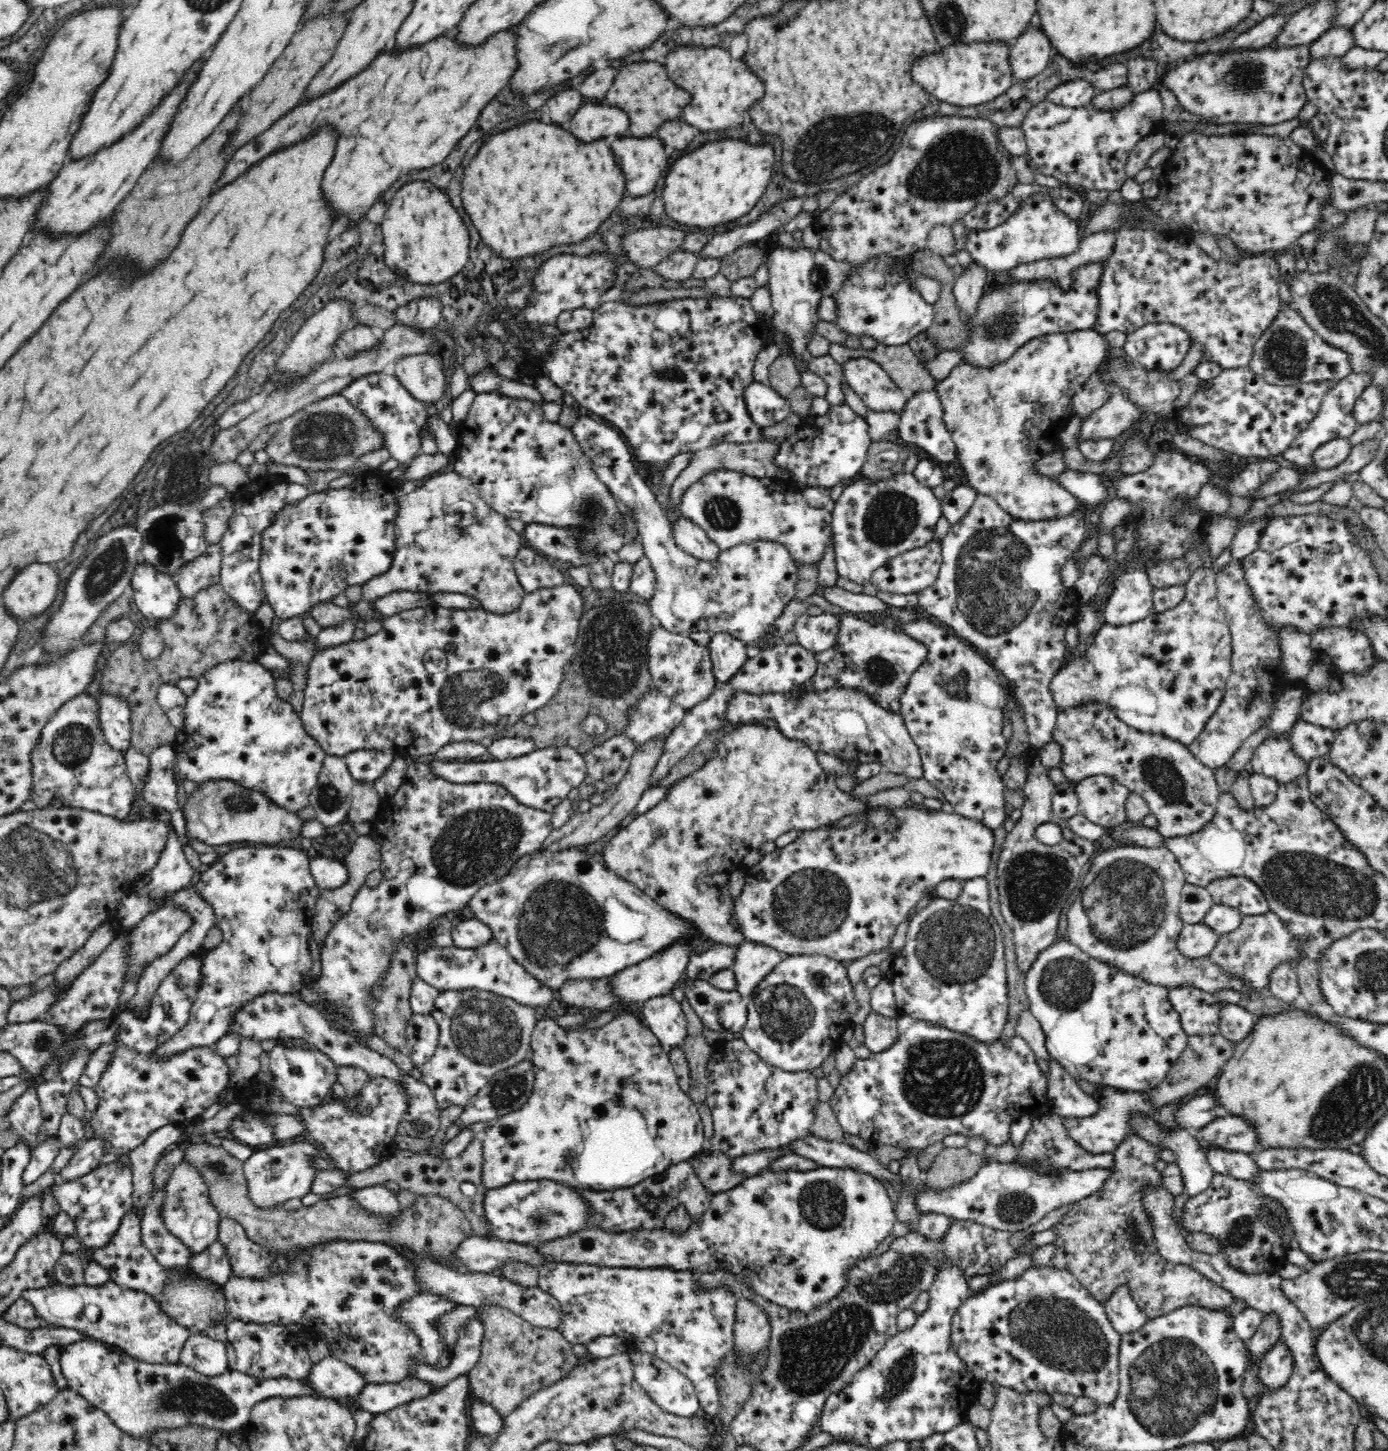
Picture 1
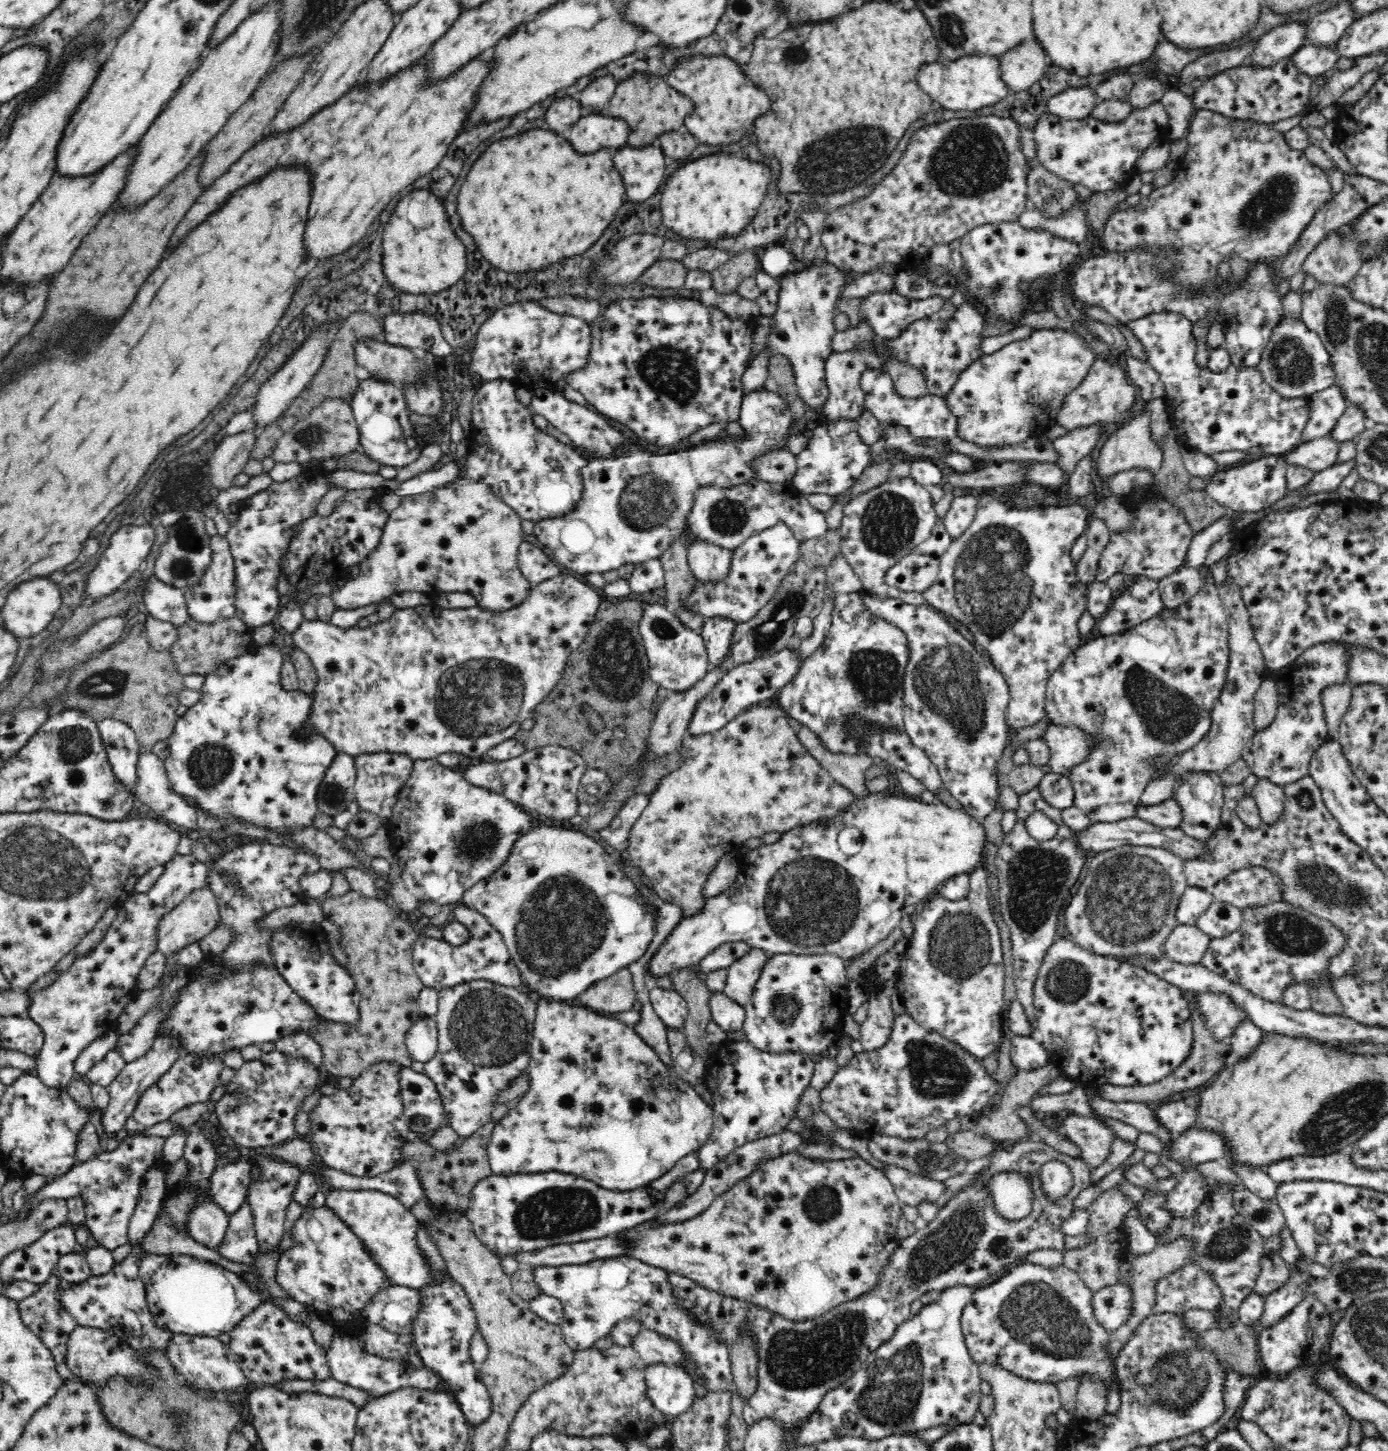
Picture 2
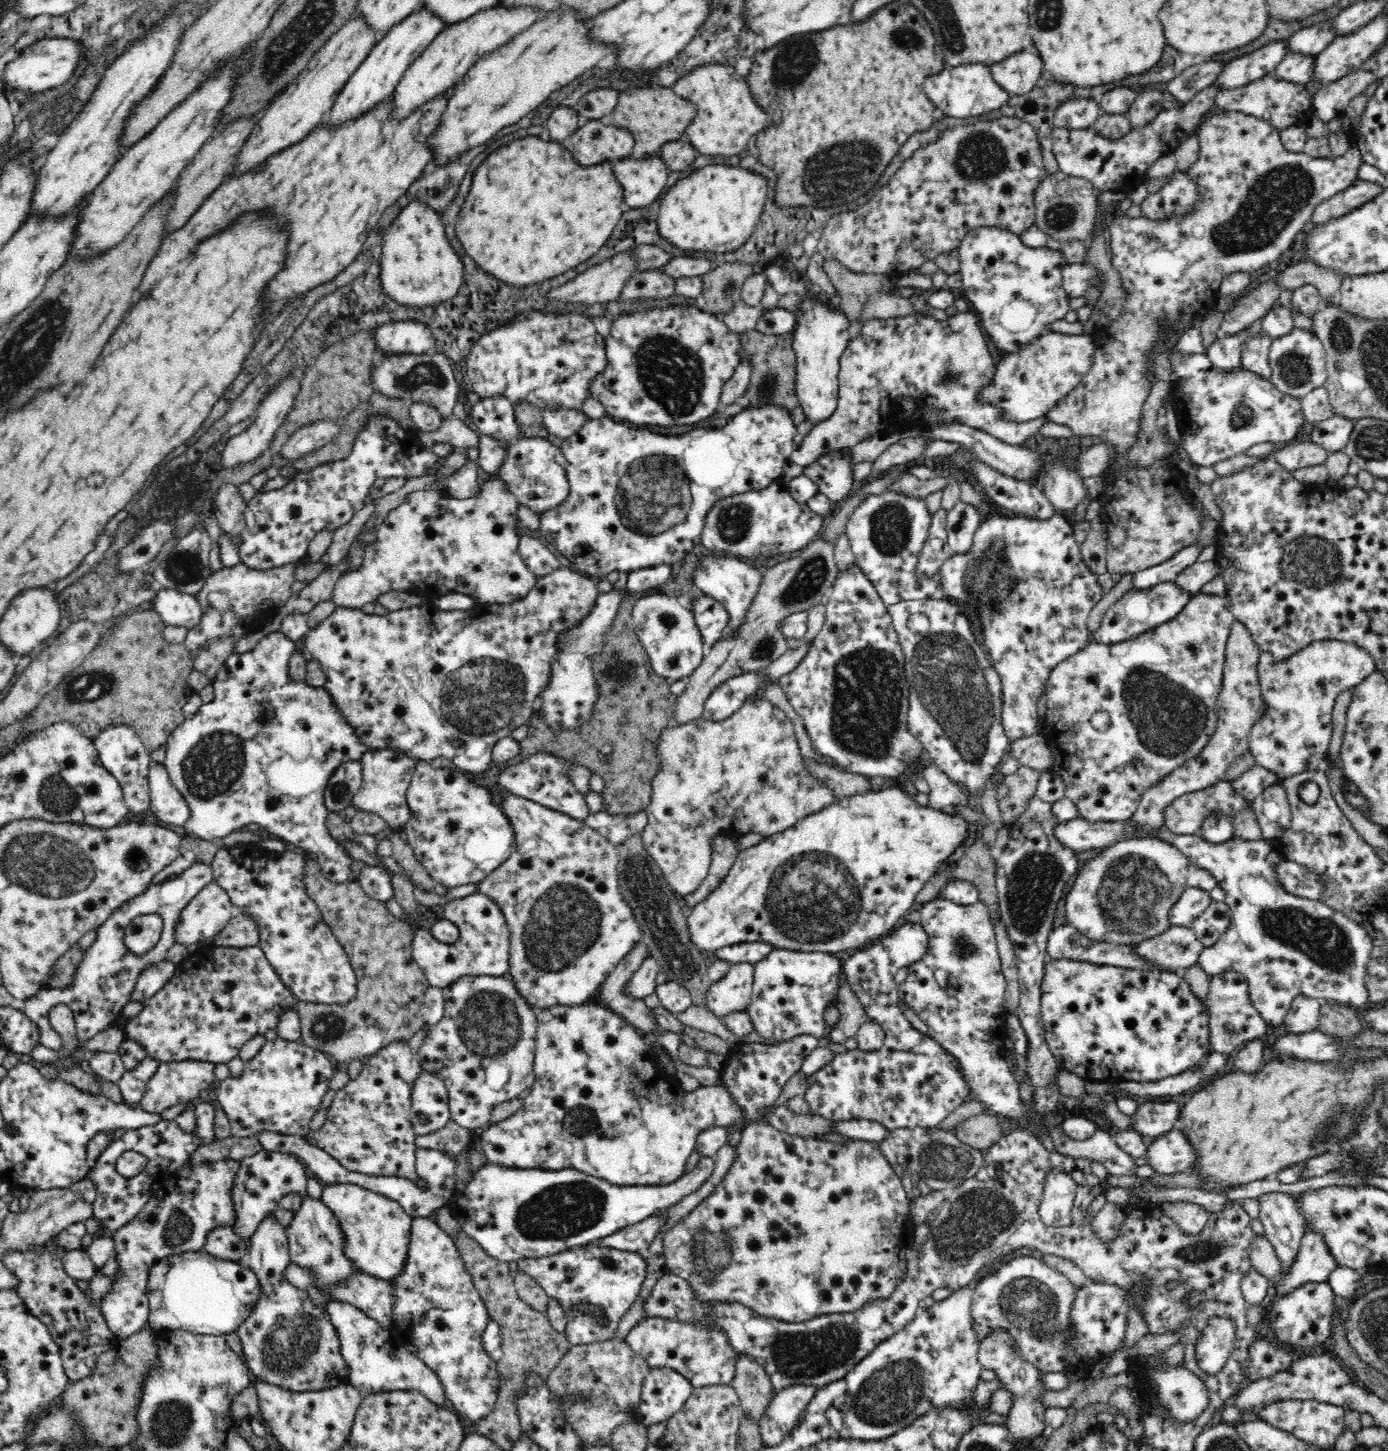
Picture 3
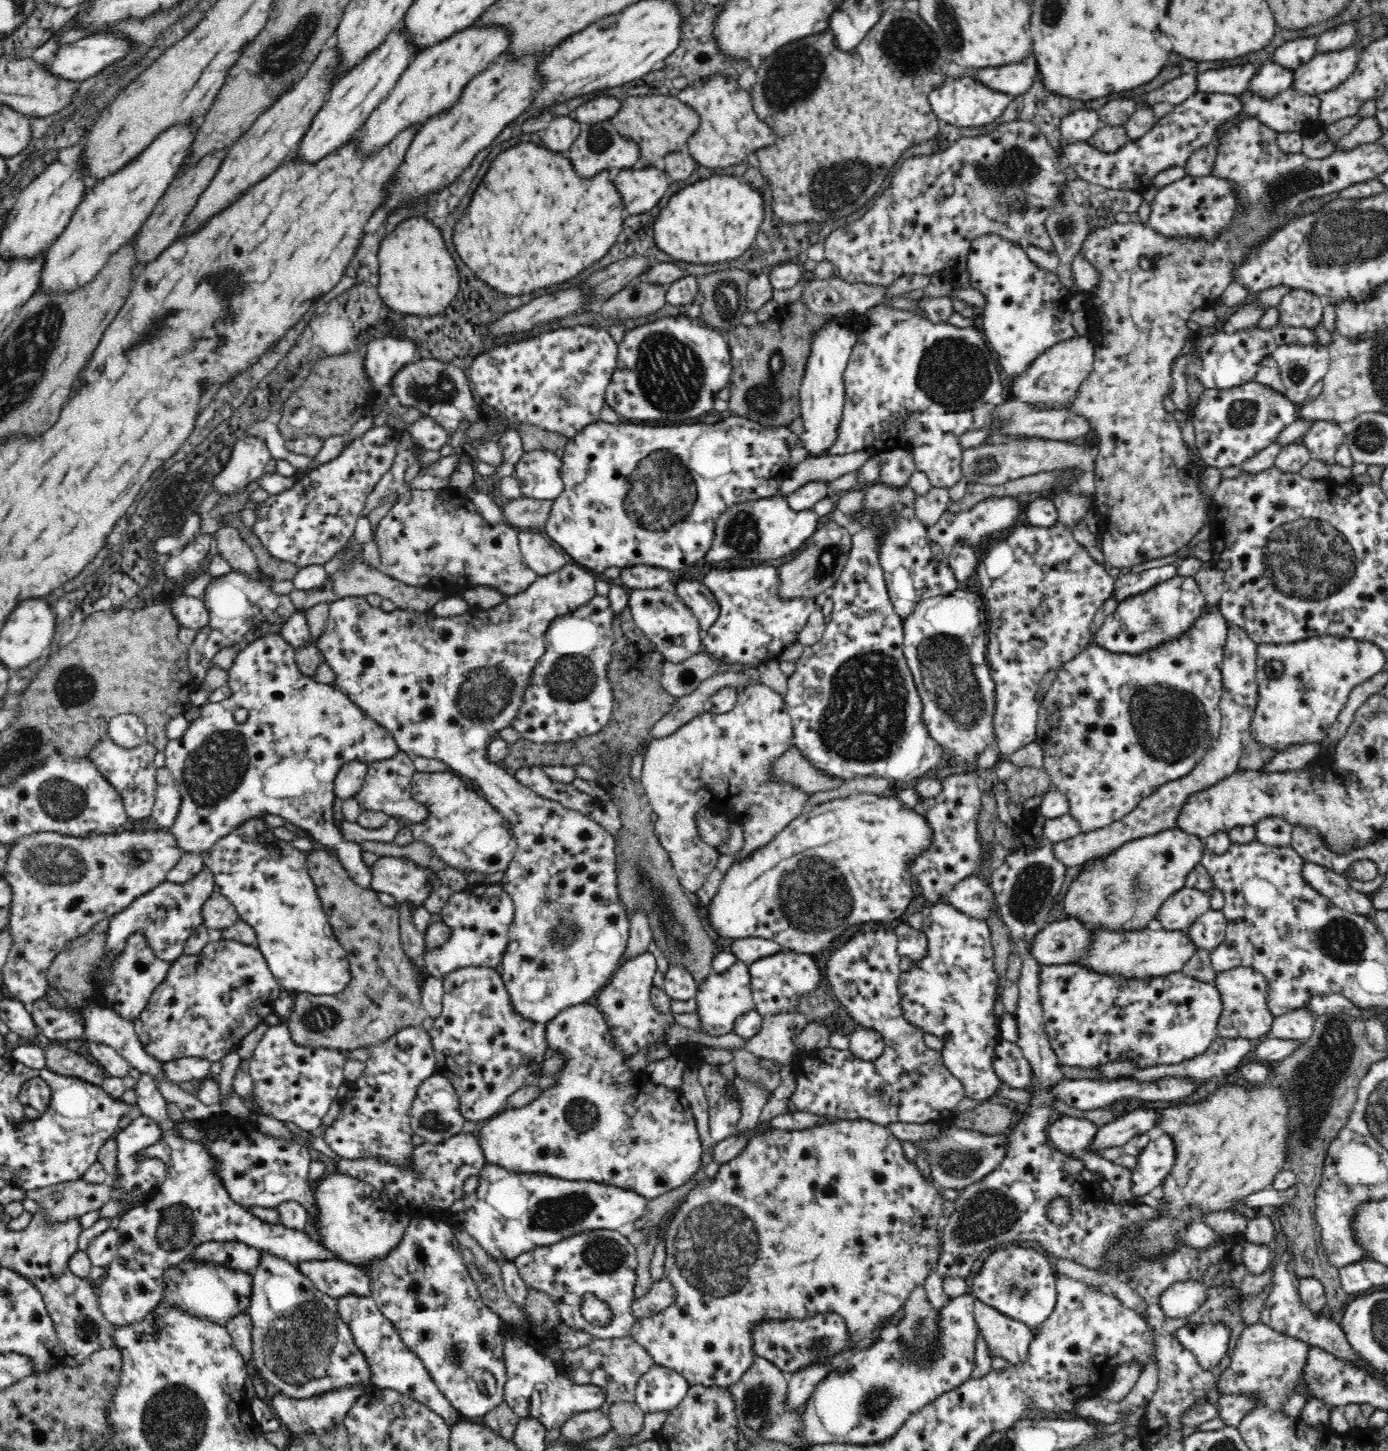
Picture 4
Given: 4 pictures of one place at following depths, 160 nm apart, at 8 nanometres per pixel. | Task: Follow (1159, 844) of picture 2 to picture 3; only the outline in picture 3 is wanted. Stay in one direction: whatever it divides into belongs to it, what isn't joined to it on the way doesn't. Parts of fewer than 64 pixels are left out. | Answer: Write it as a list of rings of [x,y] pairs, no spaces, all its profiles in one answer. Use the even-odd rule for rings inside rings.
[[[1078,818],[1074,820],[1069,820],[1065,823],[1060,823],[1056,828],[1056,839],[1060,841],[1063,845],[1066,845],[1068,848],[1071,848],[1076,853],[1086,853],[1086,852],[1100,852],[1100,850],[1106,850],[1108,847],[1114,846],[1114,844],[1118,842],[1126,842],[1126,840],[1132,840],[1132,838],[1154,838],[1155,840],[1164,840],[1168,842],[1178,851],[1182,852],[1182,855],[1186,857],[1190,864],[1197,865],[1200,868],[1204,868],[1217,880],[1217,884],[1220,885],[1225,891],[1225,903],[1229,906],[1229,910],[1231,910],[1231,923],[1229,927],[1226,929],[1226,932],[1216,942],[1209,947],[1204,947],[1203,951],[1200,953],[1198,964],[1200,968],[1208,977],[1212,978],[1213,976],[1219,975],[1221,972],[1234,971],[1240,973],[1242,975],[1242,979],[1244,982],[1248,983],[1248,994],[1254,1008],[1261,1014],[1261,1017],[1267,1022],[1271,1024],[1280,1024],[1283,1022],[1283,1019],[1287,1015],[1288,1010],[1290,1010],[1292,1001],[1299,997],[1300,995],[1309,996],[1310,998],[1316,998],[1319,1001],[1331,1000],[1332,1002],[1338,1002],[1342,1005],[1348,1005],[1351,1008],[1355,1008],[1359,1010],[1362,1006],[1365,1006],[1369,1002],[1368,991],[1367,991],[1367,982],[1364,980],[1364,976],[1366,976],[1366,966],[1368,961],[1370,960],[1370,950],[1372,950],[1372,937],[1368,935],[1368,931],[1364,931],[1362,926],[1358,926],[1358,923],[1348,919],[1346,915],[1342,912],[1338,912],[1334,909],[1330,909],[1330,907],[1326,907],[1326,905],[1320,903],[1318,899],[1312,900],[1307,898],[1300,898],[1298,896],[1290,895],[1290,893],[1286,893],[1284,889],[1282,889],[1282,885],[1278,883],[1278,879],[1276,879],[1276,873],[1274,873],[1274,866],[1278,864],[1278,862],[1282,861],[1282,856],[1280,853],[1272,847],[1271,842],[1266,840],[1258,840],[1258,841],[1246,841],[1246,840],[1236,840],[1231,839],[1222,844],[1214,844],[1210,843],[1204,838],[1201,838],[1199,835],[1176,835],[1174,833],[1166,832],[1166,830],[1160,828],[1156,828],[1156,830],[1147,830],[1147,828],[1143,828],[1143,826],[1137,826],[1135,822],[1131,822],[1130,820],[1126,821],[1116,821],[1116,822],[1094,822],[1092,823],[1089,820]]]

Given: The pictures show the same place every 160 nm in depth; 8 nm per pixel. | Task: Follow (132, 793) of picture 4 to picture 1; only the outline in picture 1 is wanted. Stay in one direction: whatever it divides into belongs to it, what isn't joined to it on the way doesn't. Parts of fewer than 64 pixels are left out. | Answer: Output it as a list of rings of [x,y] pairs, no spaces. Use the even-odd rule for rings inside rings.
[[[112,693],[100,694],[99,721],[108,744],[120,752],[130,747],[133,734],[131,730],[130,702],[124,701],[120,695]]]

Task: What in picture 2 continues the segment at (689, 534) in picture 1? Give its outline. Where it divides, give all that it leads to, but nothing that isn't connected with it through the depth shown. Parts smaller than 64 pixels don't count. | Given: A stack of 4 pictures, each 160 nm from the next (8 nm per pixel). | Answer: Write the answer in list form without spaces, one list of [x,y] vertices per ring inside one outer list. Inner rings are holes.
[[[692,536],[686,546],[689,568],[698,580],[722,579],[729,572],[732,551]]]

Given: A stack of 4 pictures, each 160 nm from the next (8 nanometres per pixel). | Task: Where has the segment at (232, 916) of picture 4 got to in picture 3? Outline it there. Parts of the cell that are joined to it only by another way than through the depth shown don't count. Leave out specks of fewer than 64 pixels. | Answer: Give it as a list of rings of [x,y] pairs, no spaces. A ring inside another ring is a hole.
[[[216,881],[206,884],[180,911],[180,918],[174,928],[174,943],[184,945],[186,948],[199,949],[200,944],[216,936],[228,924],[234,915],[232,908],[234,905],[228,893],[218,886]]]

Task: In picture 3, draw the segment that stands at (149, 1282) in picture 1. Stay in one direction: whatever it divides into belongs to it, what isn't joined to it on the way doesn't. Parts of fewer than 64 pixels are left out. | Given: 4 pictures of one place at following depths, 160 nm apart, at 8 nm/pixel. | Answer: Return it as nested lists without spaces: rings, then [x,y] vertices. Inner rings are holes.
[[[204,1250],[164,1257],[148,1274],[151,1284],[146,1289],[150,1308],[147,1327],[152,1332],[184,1330],[210,1336],[237,1332],[261,1295],[260,1281],[247,1265],[220,1259]]]

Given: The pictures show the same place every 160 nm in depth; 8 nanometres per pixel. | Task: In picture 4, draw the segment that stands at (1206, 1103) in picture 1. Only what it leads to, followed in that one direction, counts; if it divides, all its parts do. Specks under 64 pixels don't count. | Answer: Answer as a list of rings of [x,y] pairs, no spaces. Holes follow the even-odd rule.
[[[1138,1108],[1133,1112],[1123,1112],[1121,1117],[1099,1127],[1089,1148],[1102,1150],[1110,1146],[1123,1146],[1128,1140],[1156,1127],[1160,1118],[1160,1110]]]

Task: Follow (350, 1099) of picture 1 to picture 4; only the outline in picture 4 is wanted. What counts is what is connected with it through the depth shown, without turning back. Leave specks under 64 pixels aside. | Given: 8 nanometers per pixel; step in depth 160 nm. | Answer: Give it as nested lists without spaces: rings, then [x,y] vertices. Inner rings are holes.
[[[324,848],[307,855],[308,874],[316,887],[323,911],[327,914],[335,937],[348,951],[351,981],[342,996],[296,994],[296,1006],[287,1022],[292,1039],[306,1047],[326,1048],[340,1052],[369,1050],[390,1040],[400,1029],[421,1026],[428,1017],[423,1007],[421,986],[424,969],[417,968],[406,956],[401,944],[398,906],[386,914],[377,892],[366,889],[348,877],[338,857]],[[384,919],[384,924],[378,920]]]

